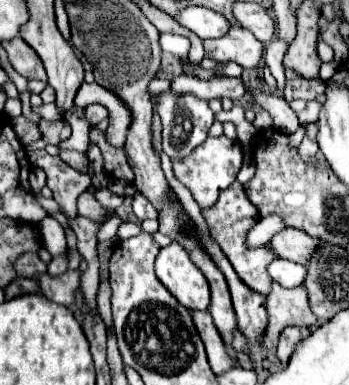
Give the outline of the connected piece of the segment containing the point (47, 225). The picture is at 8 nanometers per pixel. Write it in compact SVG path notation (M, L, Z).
M46 217L38 223L40 233L42 233L42 243L52 255L62 255L66 249L66 237L62 225L54 217Z

